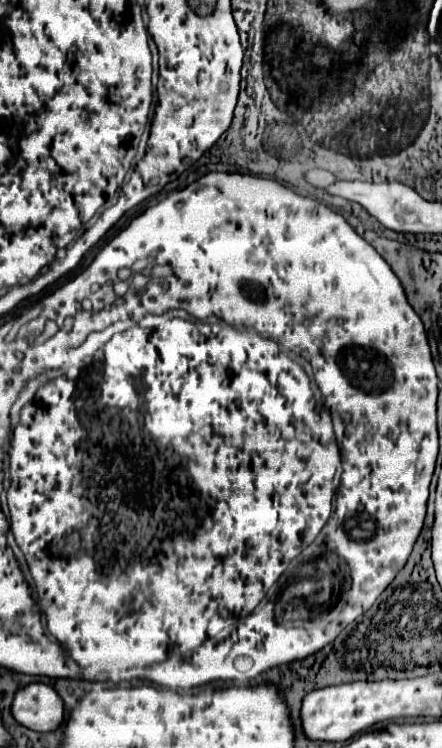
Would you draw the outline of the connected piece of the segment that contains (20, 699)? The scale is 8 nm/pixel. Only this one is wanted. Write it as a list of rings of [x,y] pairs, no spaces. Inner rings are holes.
[[[33,682],[15,692],[11,714],[19,724],[35,732],[49,732],[63,720],[63,700],[51,686]]]

